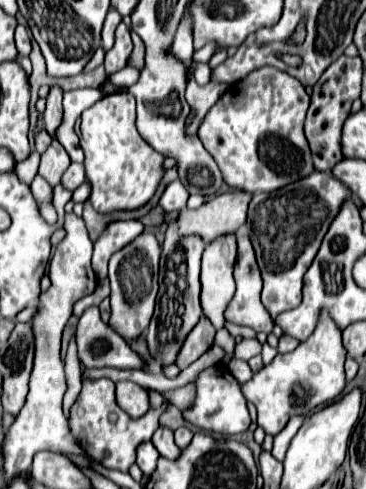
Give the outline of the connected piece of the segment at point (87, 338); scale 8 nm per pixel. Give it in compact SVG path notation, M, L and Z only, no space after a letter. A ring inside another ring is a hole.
M89 306L77 324L79 360L87 368L137 368L149 372L149 364L99 318L99 306Z

